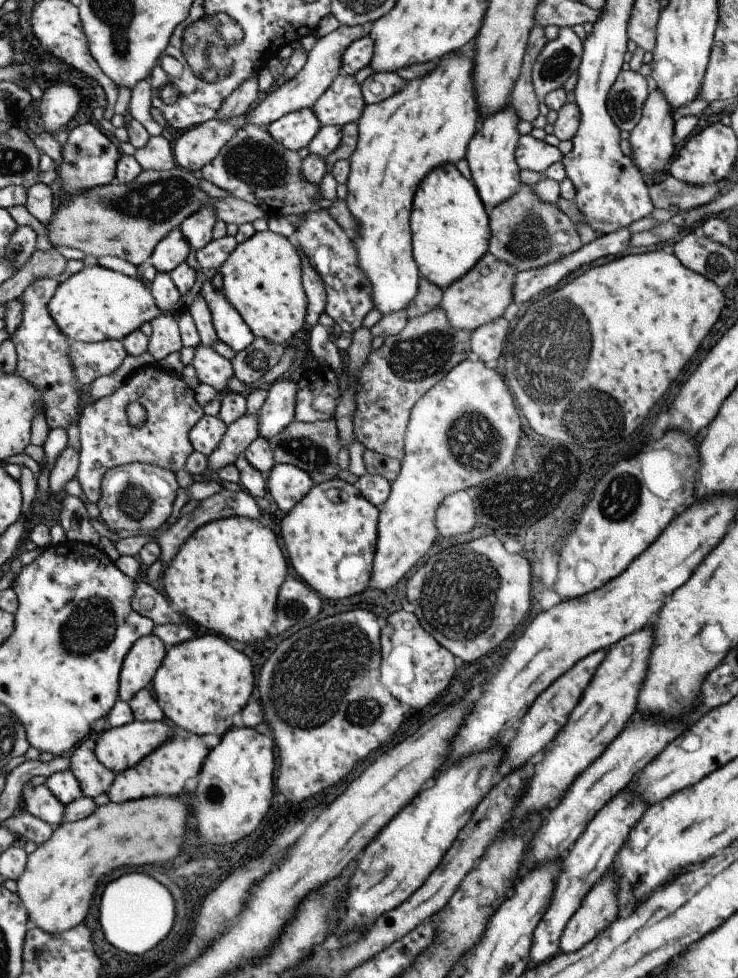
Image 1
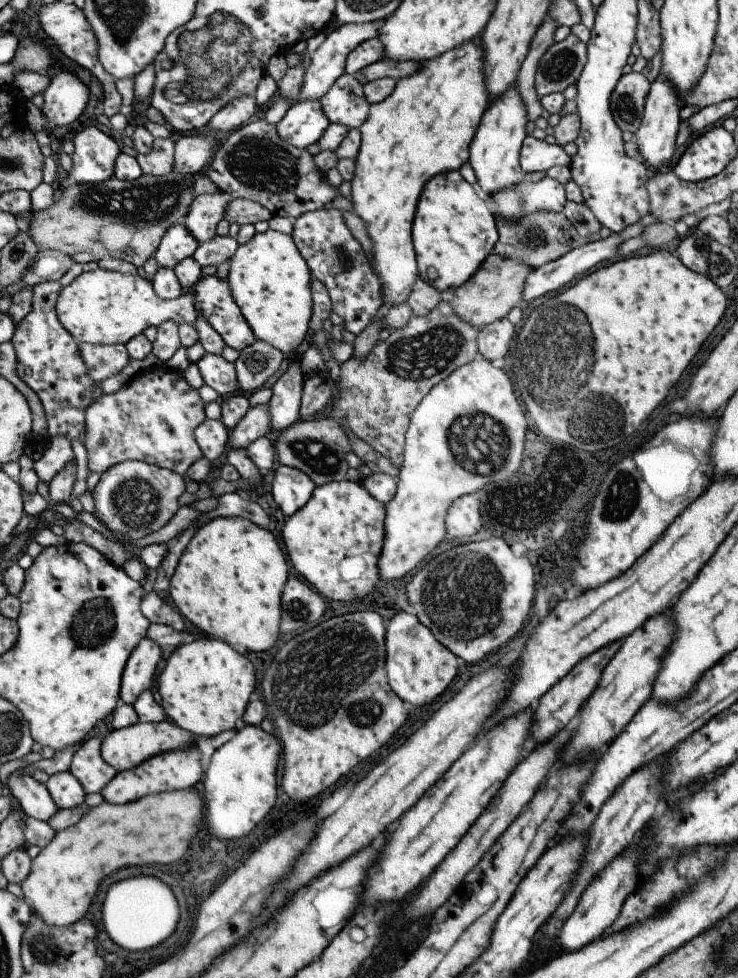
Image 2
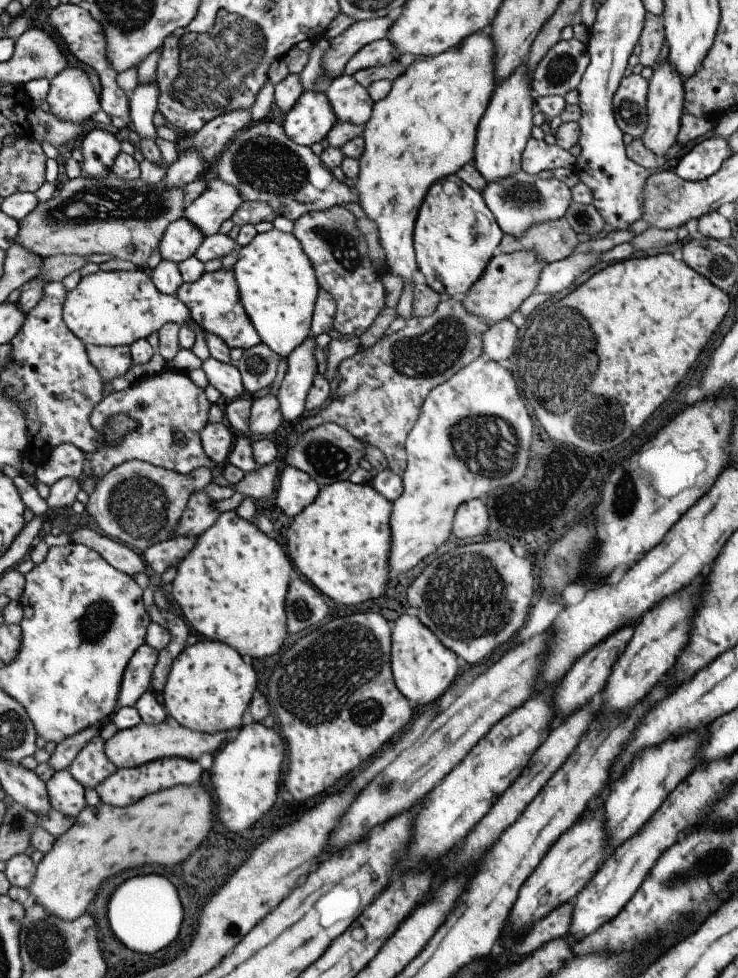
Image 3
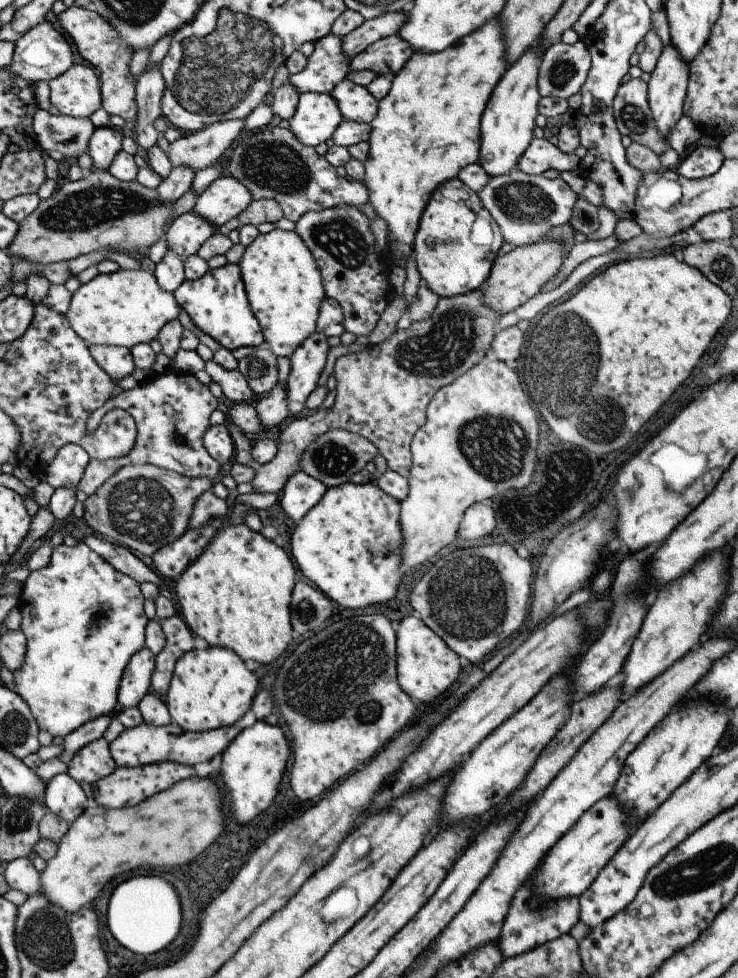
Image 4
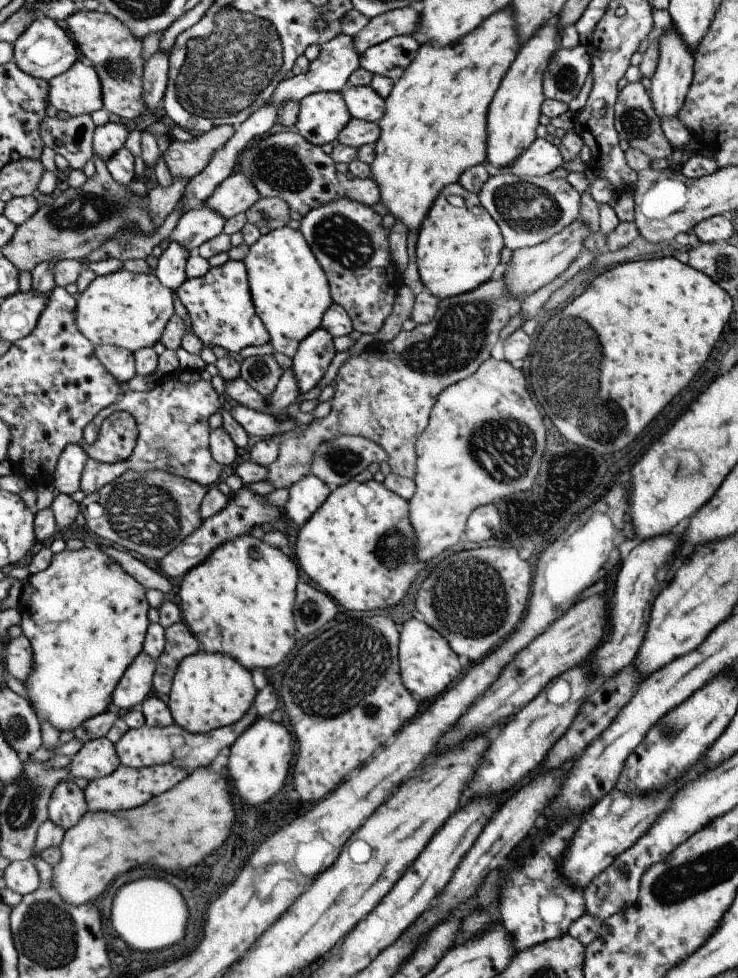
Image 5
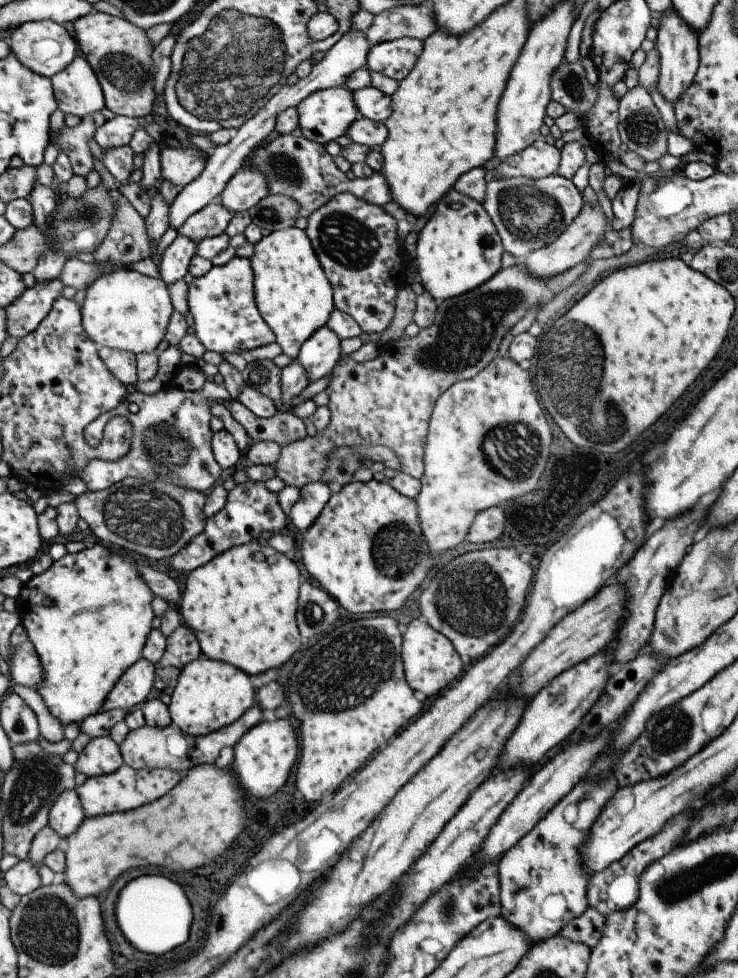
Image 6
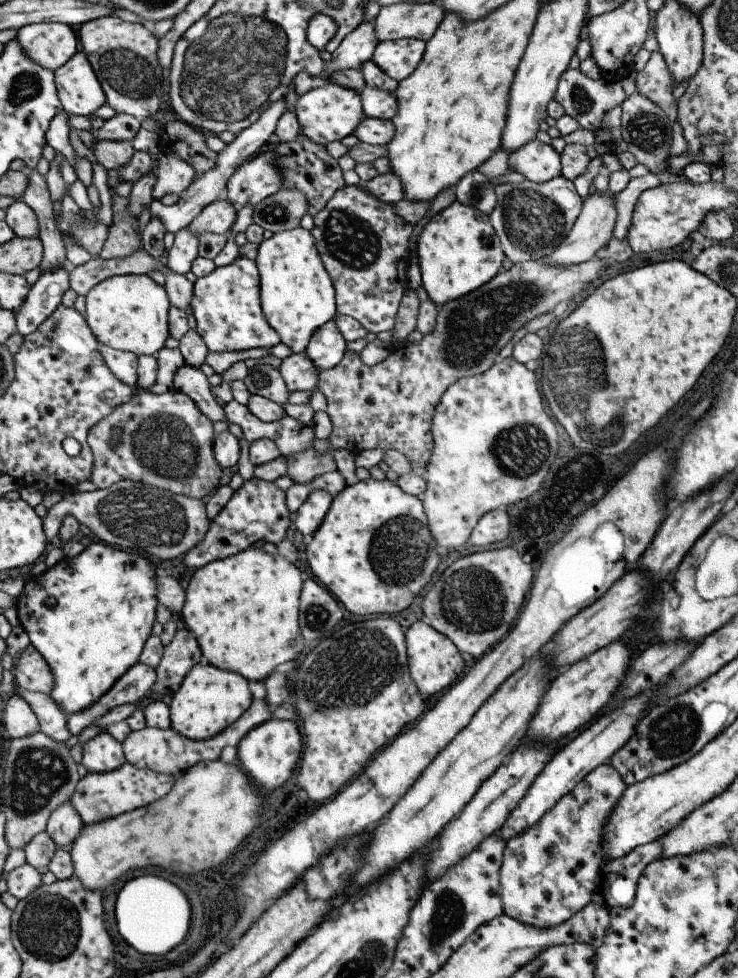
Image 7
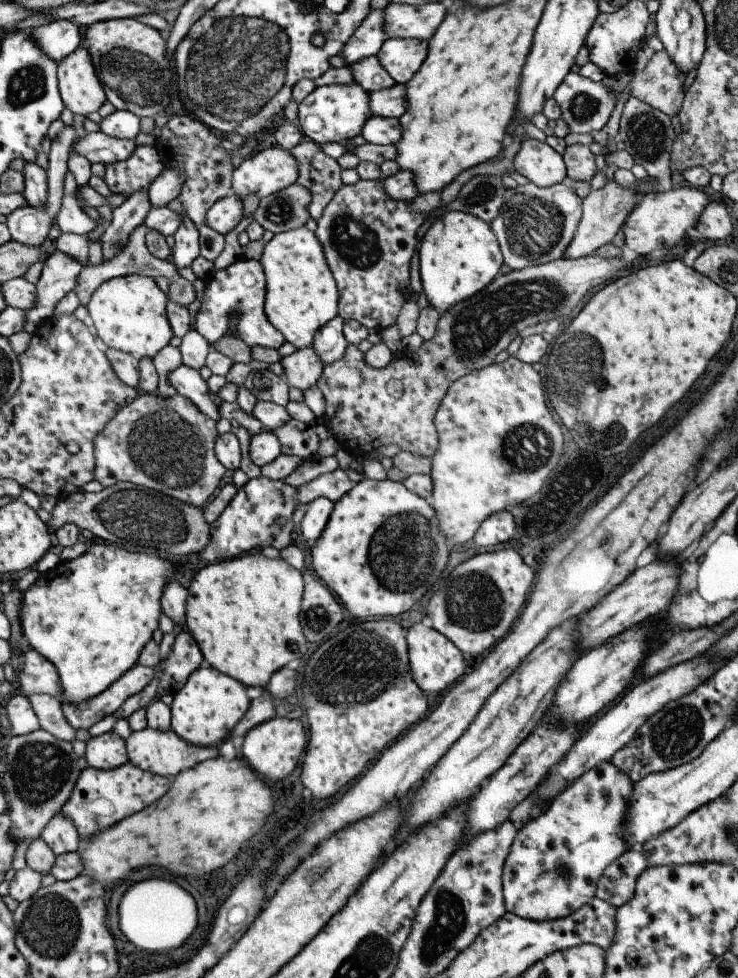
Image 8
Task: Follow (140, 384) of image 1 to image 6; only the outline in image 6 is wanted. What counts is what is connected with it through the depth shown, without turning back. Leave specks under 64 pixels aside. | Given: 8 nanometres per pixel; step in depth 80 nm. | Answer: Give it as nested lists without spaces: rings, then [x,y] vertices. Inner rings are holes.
[[[206,381],[195,392],[183,391],[172,385],[155,394],[144,394],[140,390],[125,394],[118,406],[99,414],[98,418],[85,426],[82,434],[84,442],[90,448],[95,448],[103,436],[105,424],[113,416],[123,416],[129,420],[133,430],[131,448],[115,462],[99,459],[88,461],[78,475],[80,480],[87,486],[87,491],[101,491],[127,476],[152,480],[161,477],[167,478],[167,482],[171,482],[173,486],[207,493],[222,471],[213,459],[210,448],[212,433],[209,422],[212,417],[209,410],[215,403],[229,401],[230,396],[224,385],[213,381]]]

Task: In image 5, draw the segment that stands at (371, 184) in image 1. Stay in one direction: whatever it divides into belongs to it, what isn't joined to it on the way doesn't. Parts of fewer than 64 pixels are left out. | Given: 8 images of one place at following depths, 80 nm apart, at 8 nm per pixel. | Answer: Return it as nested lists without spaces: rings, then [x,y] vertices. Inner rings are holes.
[[[507,5],[491,14],[491,18],[481,22],[473,32],[459,38],[459,42],[447,46],[433,46],[425,42],[419,46],[415,58],[409,62],[384,99],[383,116],[376,123],[379,138],[373,144],[375,156],[369,164],[369,178],[373,178],[379,188],[379,203],[386,207],[394,224],[403,224],[407,233],[420,228],[439,190],[457,183],[466,169],[482,165],[486,160],[487,106],[520,49],[511,8],[511,5]]]

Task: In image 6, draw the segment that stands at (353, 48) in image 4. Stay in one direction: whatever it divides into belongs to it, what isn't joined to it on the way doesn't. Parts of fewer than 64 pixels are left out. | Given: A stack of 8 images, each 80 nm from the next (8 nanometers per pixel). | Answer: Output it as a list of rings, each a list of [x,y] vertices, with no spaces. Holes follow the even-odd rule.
[[[422,4],[397,6],[375,15],[371,26],[364,30],[363,34],[365,42],[372,47],[402,37],[423,41],[435,30],[430,6]]]

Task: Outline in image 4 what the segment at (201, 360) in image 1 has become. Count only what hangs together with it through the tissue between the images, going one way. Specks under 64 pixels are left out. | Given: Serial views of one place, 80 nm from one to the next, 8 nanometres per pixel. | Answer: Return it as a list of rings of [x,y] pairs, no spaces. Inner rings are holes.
[[[211,360],[204,363],[204,370],[209,375],[211,381],[219,384],[224,405],[244,403],[253,398],[252,390],[237,369],[234,371],[225,370]]]

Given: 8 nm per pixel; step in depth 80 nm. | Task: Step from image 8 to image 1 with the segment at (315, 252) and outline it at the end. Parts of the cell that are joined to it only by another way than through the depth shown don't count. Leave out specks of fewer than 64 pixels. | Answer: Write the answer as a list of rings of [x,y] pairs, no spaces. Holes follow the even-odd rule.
[[[267,229],[255,231],[248,239],[237,243],[218,269],[222,276],[222,291],[228,303],[235,307],[253,336],[267,339],[276,345],[287,346],[295,339],[295,334],[301,328],[305,328],[307,303],[300,279],[302,262],[296,248],[289,243],[287,237]]]

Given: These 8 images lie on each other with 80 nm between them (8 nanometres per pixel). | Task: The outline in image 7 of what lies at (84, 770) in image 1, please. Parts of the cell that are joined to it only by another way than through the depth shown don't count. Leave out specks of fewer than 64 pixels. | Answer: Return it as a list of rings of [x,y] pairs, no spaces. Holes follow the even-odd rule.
[[[99,733],[82,744],[80,763],[89,773],[104,773],[119,768],[125,757],[122,743],[111,737],[109,733]]]

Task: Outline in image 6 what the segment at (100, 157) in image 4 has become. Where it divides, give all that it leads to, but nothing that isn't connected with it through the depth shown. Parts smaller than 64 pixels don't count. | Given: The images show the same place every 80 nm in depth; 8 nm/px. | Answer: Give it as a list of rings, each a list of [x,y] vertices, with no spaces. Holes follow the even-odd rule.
[[[115,116],[105,121],[93,134],[93,140],[101,148],[117,148],[127,145],[135,130],[138,129],[137,120],[127,116]]]

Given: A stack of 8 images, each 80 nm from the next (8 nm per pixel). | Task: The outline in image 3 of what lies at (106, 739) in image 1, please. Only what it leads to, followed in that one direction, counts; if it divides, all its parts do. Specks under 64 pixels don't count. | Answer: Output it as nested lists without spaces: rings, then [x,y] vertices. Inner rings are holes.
[[[165,720],[159,724],[140,722],[134,727],[117,730],[116,734],[104,741],[104,753],[117,769],[130,769],[142,764],[162,758],[179,757],[190,761],[197,761],[203,752],[217,752],[225,744],[225,736],[233,734],[232,731],[219,731],[214,733],[200,733],[180,724],[175,720]]]

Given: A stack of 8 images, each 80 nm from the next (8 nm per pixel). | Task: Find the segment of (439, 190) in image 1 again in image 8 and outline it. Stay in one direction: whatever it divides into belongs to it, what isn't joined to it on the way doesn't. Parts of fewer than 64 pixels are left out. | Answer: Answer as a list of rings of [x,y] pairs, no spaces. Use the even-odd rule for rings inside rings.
[[[445,210],[445,213],[433,221],[420,238],[417,251],[422,294],[429,306],[440,314],[449,310],[454,304],[483,290],[483,287],[486,287],[499,274],[499,266],[502,264],[502,254],[489,223],[483,222],[472,214],[463,214],[461,211]]]

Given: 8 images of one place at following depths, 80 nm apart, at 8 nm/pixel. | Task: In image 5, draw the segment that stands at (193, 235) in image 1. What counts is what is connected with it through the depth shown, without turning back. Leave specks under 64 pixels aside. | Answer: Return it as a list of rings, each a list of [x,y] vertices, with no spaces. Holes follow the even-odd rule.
[[[234,172],[223,182],[219,182],[219,186],[213,190],[213,194],[203,202],[202,206],[211,208],[225,221],[237,214],[244,214],[245,210],[259,198],[257,190],[249,184],[249,180]]]

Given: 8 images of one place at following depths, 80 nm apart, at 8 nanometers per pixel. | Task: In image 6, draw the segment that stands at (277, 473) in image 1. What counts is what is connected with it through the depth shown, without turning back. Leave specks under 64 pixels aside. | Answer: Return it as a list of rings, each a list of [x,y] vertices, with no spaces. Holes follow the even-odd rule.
[[[319,480],[303,484],[299,488],[297,502],[293,502],[291,510],[288,511],[289,522],[296,530],[302,534],[305,533],[305,530],[313,524],[323,506],[329,501],[329,496],[331,493],[328,486]]]

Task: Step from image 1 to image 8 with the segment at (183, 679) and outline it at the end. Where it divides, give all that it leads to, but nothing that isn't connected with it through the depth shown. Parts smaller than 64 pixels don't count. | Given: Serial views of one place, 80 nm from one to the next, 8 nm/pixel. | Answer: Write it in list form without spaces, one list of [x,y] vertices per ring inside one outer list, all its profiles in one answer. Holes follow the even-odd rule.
[[[197,667],[172,698],[169,730],[190,745],[219,746],[249,706],[245,689],[244,684],[214,668]]]

